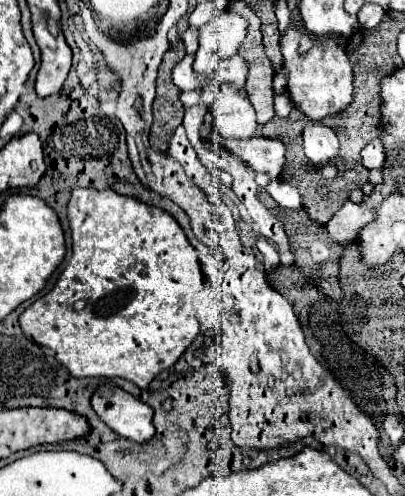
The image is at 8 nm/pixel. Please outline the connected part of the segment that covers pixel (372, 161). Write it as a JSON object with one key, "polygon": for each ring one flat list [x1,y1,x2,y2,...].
{"polygon":[[375,138,371,140,363,150,361,150,361,162,367,170,381,170,381,166,385,164,385,152,383,152,383,146,381,146,381,140]]}

